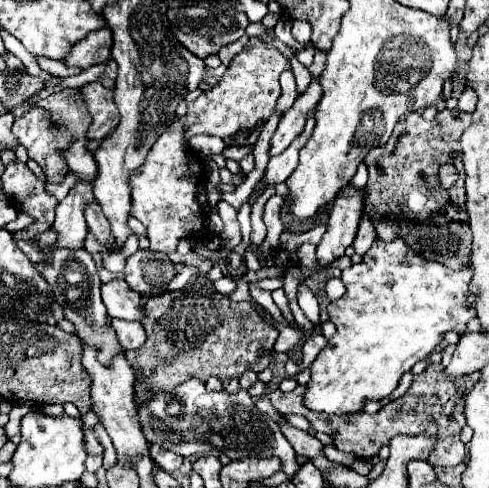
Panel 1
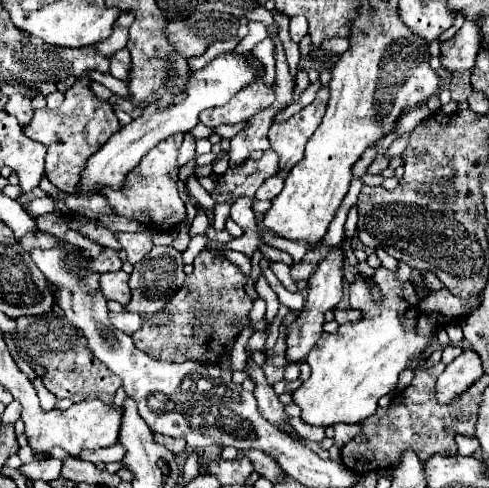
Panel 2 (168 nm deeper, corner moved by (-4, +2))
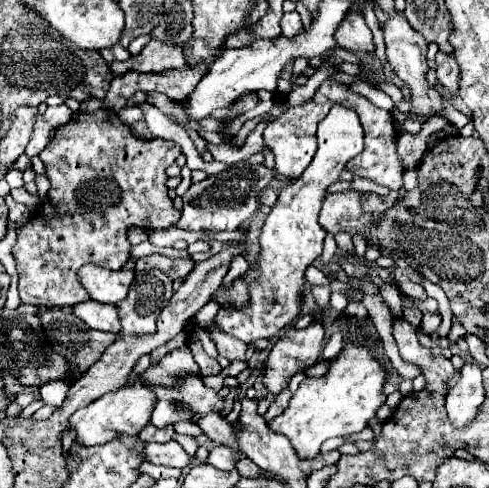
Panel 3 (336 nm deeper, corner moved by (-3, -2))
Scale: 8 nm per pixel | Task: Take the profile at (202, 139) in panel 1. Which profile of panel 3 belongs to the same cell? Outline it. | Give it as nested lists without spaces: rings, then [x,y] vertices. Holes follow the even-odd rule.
[[[141,102],[139,108],[143,110],[145,122],[147,122],[147,126],[149,126],[149,130],[151,130],[151,134],[153,134],[155,138],[169,138],[171,142],[175,142],[175,144],[181,146],[183,154],[187,156],[187,166],[189,166],[191,170],[201,168],[201,170],[205,170],[207,174],[217,174],[219,170],[225,170],[225,166],[219,164],[219,162],[205,164],[203,158],[197,154],[197,150],[195,150],[195,146],[193,146],[189,134],[185,132],[185,128],[179,126],[179,124],[175,124],[175,122],[171,122],[159,108],[155,108],[155,106],[151,106],[151,104],[145,104],[145,102]]]

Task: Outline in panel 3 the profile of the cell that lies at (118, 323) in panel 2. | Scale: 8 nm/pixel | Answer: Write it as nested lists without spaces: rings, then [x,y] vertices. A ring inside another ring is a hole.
[[[87,300],[87,302],[73,306],[73,310],[87,326],[91,326],[95,330],[111,332],[111,334],[119,334],[119,330],[121,330],[115,306],[105,306],[101,302]]]

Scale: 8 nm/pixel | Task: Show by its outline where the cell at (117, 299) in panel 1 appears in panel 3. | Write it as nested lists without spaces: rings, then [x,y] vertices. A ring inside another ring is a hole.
[[[85,264],[79,268],[79,278],[85,290],[89,292],[91,300],[117,304],[127,298],[129,286],[133,282],[133,272],[129,270],[107,270],[95,264]]]

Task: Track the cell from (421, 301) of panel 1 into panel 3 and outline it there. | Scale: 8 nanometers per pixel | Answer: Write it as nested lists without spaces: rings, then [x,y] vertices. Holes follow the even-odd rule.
[[[347,342],[341,352],[329,360],[329,370],[321,378],[305,378],[293,394],[287,410],[271,420],[269,428],[287,436],[299,458],[315,458],[327,438],[361,432],[385,402],[383,384],[387,370],[375,356],[375,348],[363,342]]]

